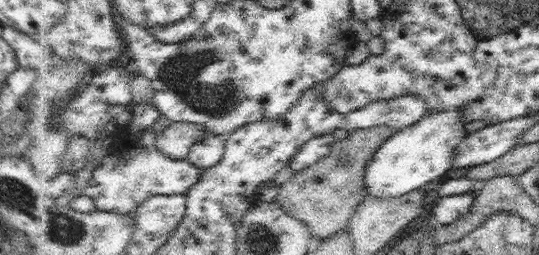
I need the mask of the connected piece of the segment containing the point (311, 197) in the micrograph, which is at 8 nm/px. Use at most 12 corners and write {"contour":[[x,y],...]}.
{"contour":[[395,131],[349,132],[295,172],[277,200],[318,239],[369,195],[371,161]]}

